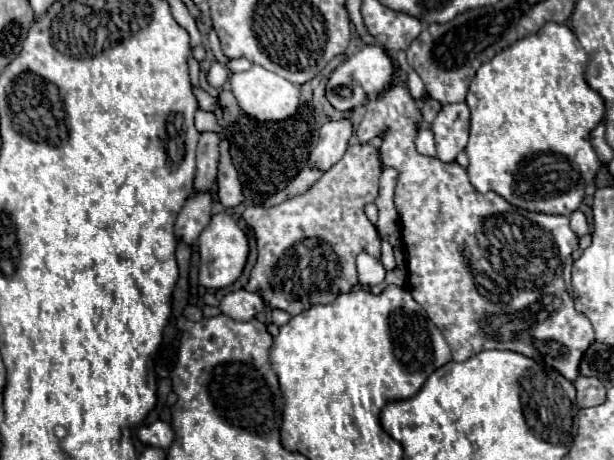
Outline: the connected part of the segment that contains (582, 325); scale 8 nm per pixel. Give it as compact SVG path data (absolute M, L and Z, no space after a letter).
M389 50L385 52L393 60L393 80L385 92L365 104L365 116L357 128L357 138L367 142L381 136L381 162L385 168L395 168L399 172L395 208L403 228L401 236L407 256L407 284L411 296L441 330L451 346L455 362L463 362L487 348L513 350L537 360L539 364L553 366L567 380L575 380L579 374L579 360L595 340L595 334L591 322L573 308L573 298L565 288L563 266L579 242L569 228L569 218L517 208L495 192L481 194L471 186L467 170L457 162L441 162L439 158L417 154L415 138L423 120L421 110L405 86L407 74L401 70L395 56Z

